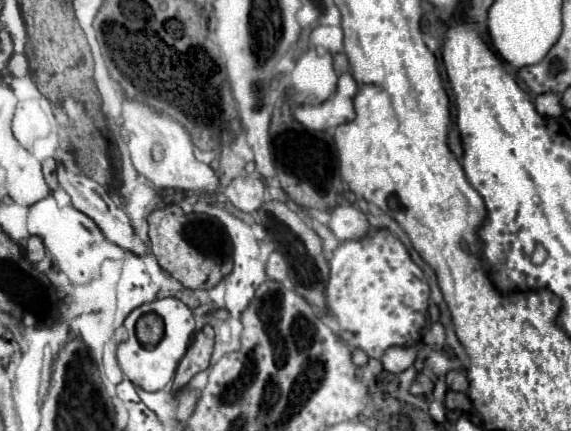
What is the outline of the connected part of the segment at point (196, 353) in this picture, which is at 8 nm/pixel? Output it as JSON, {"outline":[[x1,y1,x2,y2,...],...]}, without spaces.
{"outline":[[205,325,201,331,197,331,189,351,185,353,185,357,181,359,175,379,173,379,173,391,181,391,199,371,209,367,209,359,213,353,213,329,209,325]]}

